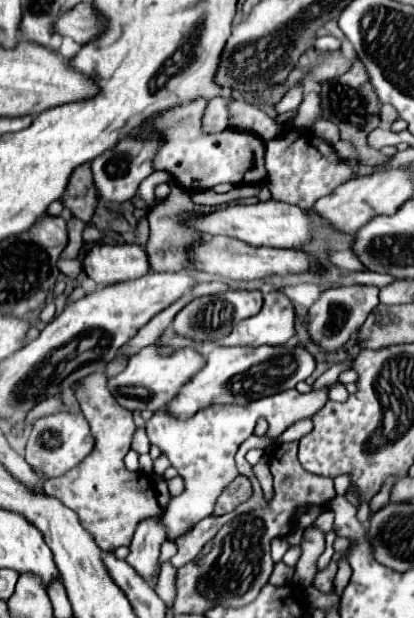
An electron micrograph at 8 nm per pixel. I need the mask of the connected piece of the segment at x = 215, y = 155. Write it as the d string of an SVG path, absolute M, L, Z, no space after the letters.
M206 99L190 101L188 105L178 105L156 113L132 135L158 135L158 151L154 157L154 169L162 169L174 177L174 181L194 193L212 189L218 183L230 185L260 185L268 181L268 171L264 167L264 141L254 133L244 133L240 129L224 129L220 133L204 133L202 117L206 109Z

